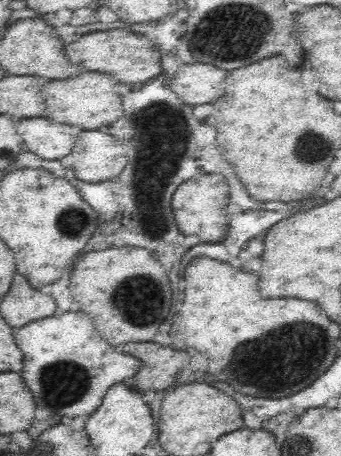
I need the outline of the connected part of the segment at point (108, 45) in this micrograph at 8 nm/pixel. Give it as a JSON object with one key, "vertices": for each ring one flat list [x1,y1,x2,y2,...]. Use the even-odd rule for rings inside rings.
{"vertices":[[114,29,113,31,93,31,77,39,67,47,67,53,79,57,81,65,89,71,99,73,113,73,113,76,120,83,128,84,136,88,141,83,157,77,163,68,161,64,161,53,153,47,145,36,138,33,131,33,129,29]]}

